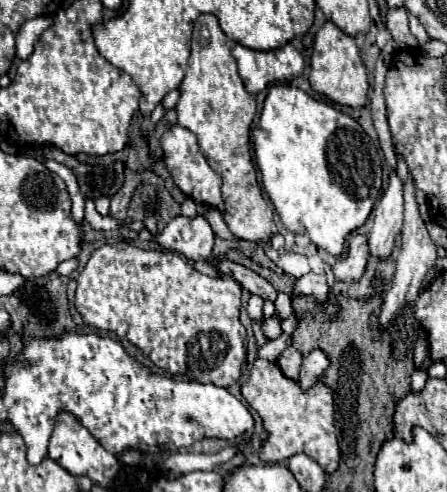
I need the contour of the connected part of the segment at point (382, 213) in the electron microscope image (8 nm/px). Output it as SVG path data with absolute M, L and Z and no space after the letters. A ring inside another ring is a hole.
M396 171L390 173L390 185L384 191L380 205L374 209L374 225L368 233L368 245L370 255L378 261L384 261L390 257L394 249L396 235L402 229L402 211L404 211L404 199L402 199L402 181L396 175Z

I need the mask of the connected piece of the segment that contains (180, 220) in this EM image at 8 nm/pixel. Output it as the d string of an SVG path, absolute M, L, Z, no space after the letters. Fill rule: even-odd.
M174 217L156 241L172 251L184 253L192 261L208 261L214 247L214 231L204 217Z

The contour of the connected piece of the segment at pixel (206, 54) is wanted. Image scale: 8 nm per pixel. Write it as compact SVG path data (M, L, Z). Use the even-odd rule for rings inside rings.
M200 15L194 23L194 35L192 35L192 53L188 59L186 77L180 85L180 101L176 105L178 111L178 123L198 135L200 149L208 161L208 165L222 177L222 199L224 199L224 221L228 229L248 241L270 241L270 235L278 233L274 223L274 213L268 207L268 203L262 197L262 189L256 181L256 169L250 152L250 125L256 115L256 101L254 95L250 95L244 89L244 83L238 75L236 61L232 57L232 41L224 35L220 29L220 23L214 15Z

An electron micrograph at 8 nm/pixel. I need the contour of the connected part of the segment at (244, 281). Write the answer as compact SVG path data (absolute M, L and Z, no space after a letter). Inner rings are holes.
M222 259L218 267L222 269L224 275L234 277L234 279L236 279L244 289L248 289L250 293L260 295L262 299L272 299L272 301L276 301L276 289L274 289L266 279L262 279L258 273L254 273L252 269L244 267L244 265L238 265L238 263L234 263L234 261L228 261L228 259Z

